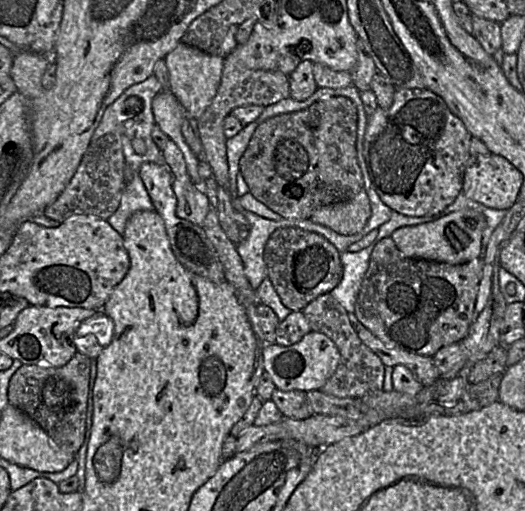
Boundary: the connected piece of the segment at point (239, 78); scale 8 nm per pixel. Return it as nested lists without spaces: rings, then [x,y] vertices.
[[[224,57],[221,82],[216,96],[198,119],[198,131],[203,145],[204,160],[213,170],[213,178],[218,186],[229,191],[229,165],[227,159],[227,137],[224,133],[224,120],[232,110],[248,106],[268,106],[290,97],[289,77],[281,71],[251,70],[235,64]]]

